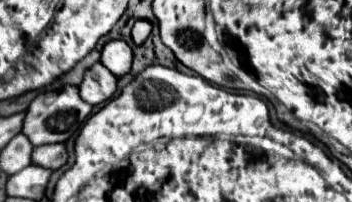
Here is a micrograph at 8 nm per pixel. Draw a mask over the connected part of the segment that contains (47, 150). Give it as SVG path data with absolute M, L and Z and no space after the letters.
M45 144L33 150L33 164L49 170L57 170L67 162L67 150L63 144Z

